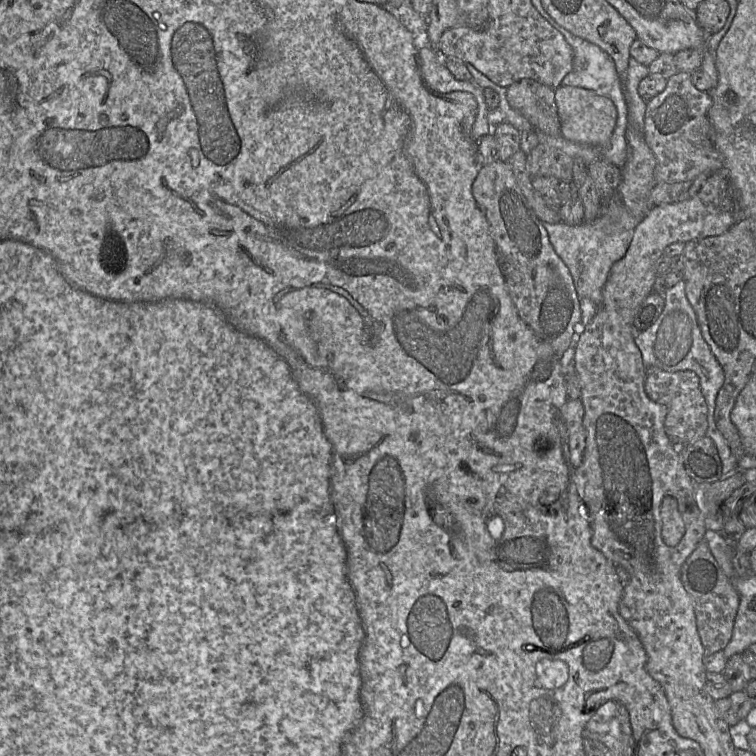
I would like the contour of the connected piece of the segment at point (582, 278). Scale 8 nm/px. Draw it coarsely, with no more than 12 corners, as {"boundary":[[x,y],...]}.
{"boundary":[[617,194],[593,222],[542,222],[578,298],[597,307],[636,226]]}

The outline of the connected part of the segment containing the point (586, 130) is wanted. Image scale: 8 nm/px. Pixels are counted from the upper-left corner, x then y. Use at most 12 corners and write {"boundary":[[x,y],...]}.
{"boundary":[[559,86],[561,136],[609,142],[618,113],[608,97]]}

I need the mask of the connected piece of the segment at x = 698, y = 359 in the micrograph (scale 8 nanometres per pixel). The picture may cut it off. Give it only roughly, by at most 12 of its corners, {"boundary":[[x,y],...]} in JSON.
{"boundary":[[683,280],[634,342],[646,369],[691,371],[707,406],[706,437],[722,475],[739,461],[714,421],[724,374]]}

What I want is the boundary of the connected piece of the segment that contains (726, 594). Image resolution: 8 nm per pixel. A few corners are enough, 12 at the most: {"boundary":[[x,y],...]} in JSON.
{"boundary":[[705,539],[683,563],[704,656],[723,651],[740,598]]}

